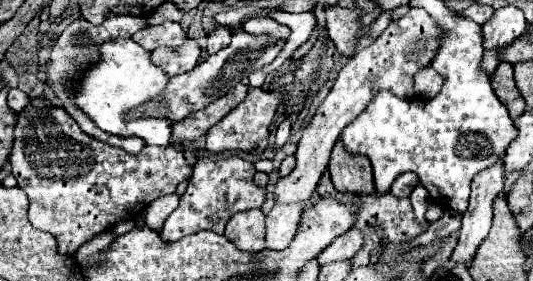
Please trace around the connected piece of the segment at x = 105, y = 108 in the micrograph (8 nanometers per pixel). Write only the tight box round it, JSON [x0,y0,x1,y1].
[77,38,173,146]

